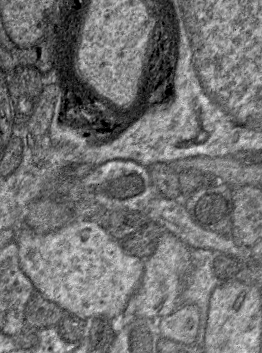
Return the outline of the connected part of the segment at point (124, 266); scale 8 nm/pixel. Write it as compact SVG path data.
M74 219L61 229L47 234L37 234L28 227L21 227L16 234L19 264L35 289L47 300L60 306L81 320L105 318L117 321L127 302L134 294L144 271L144 260L125 252L121 242L113 238L97 219Z

